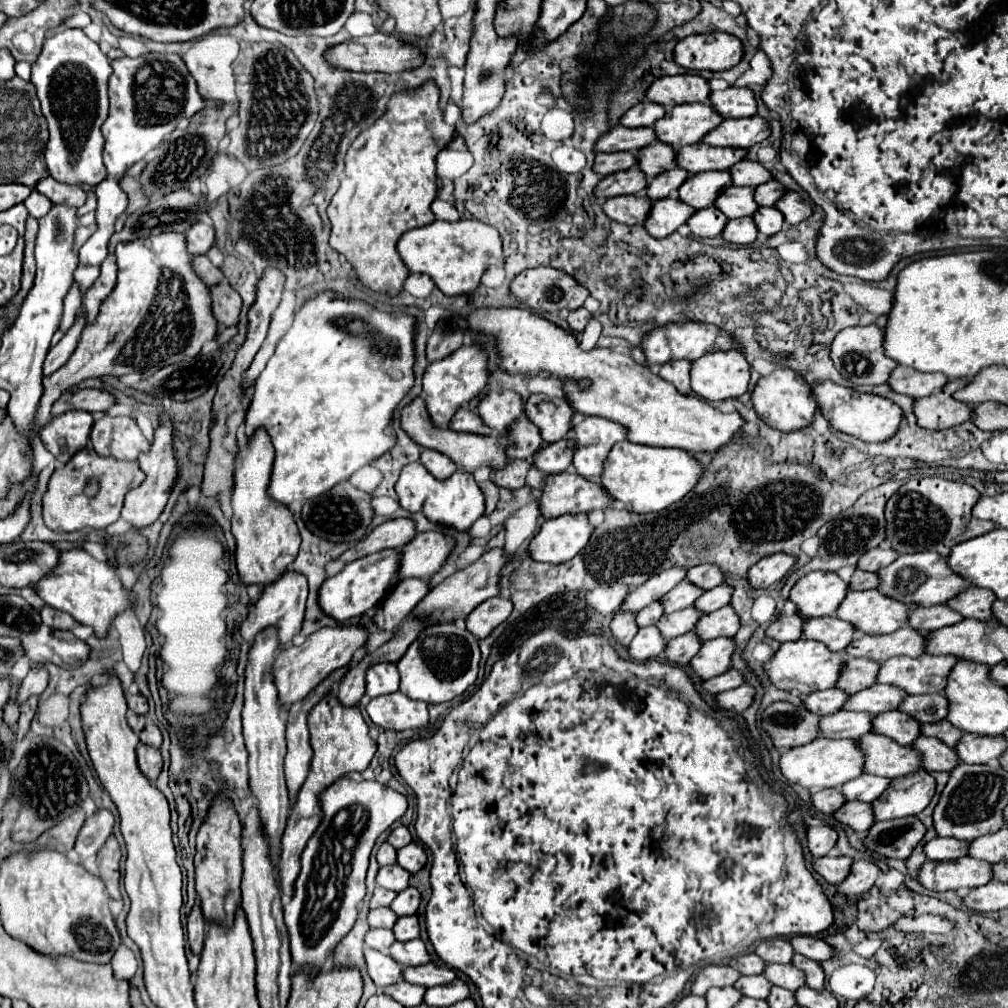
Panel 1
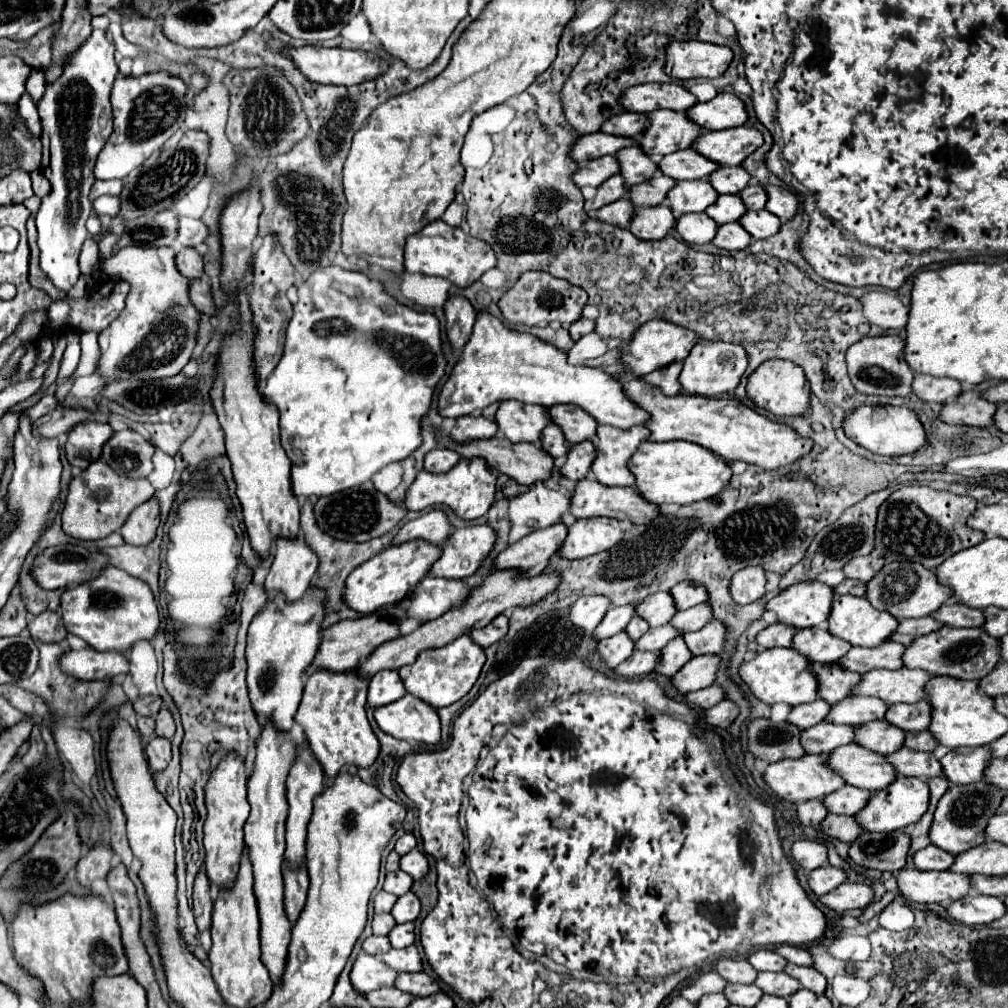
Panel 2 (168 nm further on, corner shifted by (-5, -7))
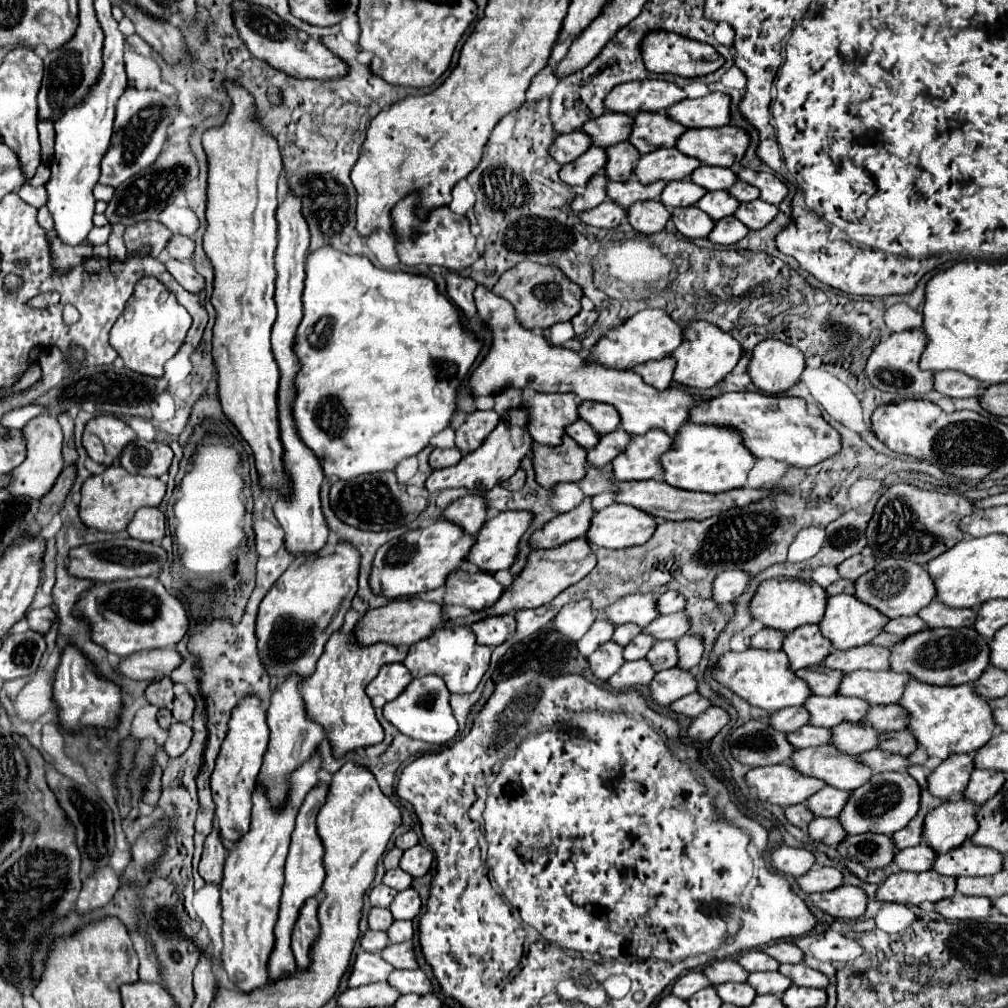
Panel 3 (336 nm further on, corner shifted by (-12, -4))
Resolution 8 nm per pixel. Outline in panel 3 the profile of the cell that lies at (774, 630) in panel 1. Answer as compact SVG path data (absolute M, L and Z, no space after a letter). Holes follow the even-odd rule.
M760 629L756 635L752 635L750 647L754 647L754 649L770 649L770 651L778 651L778 649L782 647L782 639L784 639L784 633L782 633L782 631Z

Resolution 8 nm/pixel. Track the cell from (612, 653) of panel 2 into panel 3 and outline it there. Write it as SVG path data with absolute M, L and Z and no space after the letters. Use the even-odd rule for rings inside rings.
M608 641L608 643L604 643L602 647L598 647L598 649L588 657L588 663L590 663L592 673L594 673L598 679L606 681L606 679L610 679L610 677L622 667L622 663L624 663L624 659L622 659L622 647L620 647L618 643L614 643L614 641Z

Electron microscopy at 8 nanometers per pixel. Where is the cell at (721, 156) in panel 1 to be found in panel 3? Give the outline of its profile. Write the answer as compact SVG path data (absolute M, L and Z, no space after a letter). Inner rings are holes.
M676 147L672 149L658 149L650 155L642 155L638 165L634 167L634 175L640 183L648 185L654 181L680 181L686 179L696 167L700 165L698 159L686 157Z

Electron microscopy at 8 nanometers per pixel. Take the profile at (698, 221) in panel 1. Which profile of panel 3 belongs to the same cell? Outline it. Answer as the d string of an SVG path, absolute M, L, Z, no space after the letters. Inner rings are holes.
M694 205L674 207L672 209L672 221L674 221L678 233L682 233L688 239L706 237L714 227L714 221Z

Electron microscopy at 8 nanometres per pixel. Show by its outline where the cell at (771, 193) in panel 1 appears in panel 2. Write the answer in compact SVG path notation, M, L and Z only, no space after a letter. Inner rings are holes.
M761 184L747 186L739 196L741 196L743 204L747 206L747 210L763 210L767 204L767 192Z

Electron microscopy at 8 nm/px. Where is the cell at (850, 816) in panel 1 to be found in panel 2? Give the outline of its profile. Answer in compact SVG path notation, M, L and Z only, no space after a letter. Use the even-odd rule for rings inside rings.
M829 814L821 822L821 830L827 836L843 840L843 842L853 842L859 836L859 832L863 832L863 830L859 830L855 818L853 816L845 816L845 814Z

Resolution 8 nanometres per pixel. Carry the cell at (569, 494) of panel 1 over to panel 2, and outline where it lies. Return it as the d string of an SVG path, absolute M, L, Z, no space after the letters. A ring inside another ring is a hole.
M579 480L575 484L575 490L571 494L571 514L575 518L615 518L619 522L631 522L631 524L647 524L657 516L657 506L645 502L639 498L639 494L633 488L609 488L595 480Z

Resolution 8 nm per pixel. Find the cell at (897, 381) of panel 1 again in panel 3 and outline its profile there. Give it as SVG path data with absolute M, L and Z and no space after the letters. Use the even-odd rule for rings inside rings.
M940 371L936 373L934 389L948 397L978 397L984 387L980 381L960 371Z

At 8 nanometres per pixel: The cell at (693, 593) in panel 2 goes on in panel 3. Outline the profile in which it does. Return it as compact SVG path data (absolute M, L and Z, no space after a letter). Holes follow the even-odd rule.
M666 591L658 597L658 613L660 615L670 615L676 611L684 609L684 597L678 595L676 591Z

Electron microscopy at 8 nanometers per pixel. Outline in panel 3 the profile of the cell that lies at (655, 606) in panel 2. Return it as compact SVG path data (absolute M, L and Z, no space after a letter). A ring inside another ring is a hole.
M650 593L626 595L616 603L612 603L610 607L598 611L598 619L606 619L608 623L614 623L614 625L638 623L640 627L646 627L656 617L658 617L656 595L650 595Z

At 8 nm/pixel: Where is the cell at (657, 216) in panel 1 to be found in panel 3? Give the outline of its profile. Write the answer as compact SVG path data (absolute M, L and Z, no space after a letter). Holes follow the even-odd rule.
M640 201L626 209L630 225L638 233L658 233L666 227L666 221L670 219L670 211L660 201Z

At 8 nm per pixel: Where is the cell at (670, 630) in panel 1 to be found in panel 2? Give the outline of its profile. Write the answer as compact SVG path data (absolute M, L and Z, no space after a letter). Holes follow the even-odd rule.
M671 624L659 626L659 628L655 628L655 630L649 628L649 632L635 642L635 648L659 652L663 646L667 646L667 642L671 642L671 640L677 638L677 636L681 636L681 632L675 630L675 626L671 626Z

